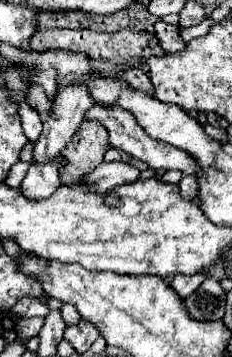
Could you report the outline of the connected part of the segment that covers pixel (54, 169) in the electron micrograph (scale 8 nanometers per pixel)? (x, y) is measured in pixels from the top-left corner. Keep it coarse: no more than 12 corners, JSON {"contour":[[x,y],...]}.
{"contour":[[60,156],[32,164],[20,186],[30,200],[50,198],[60,180]]}

